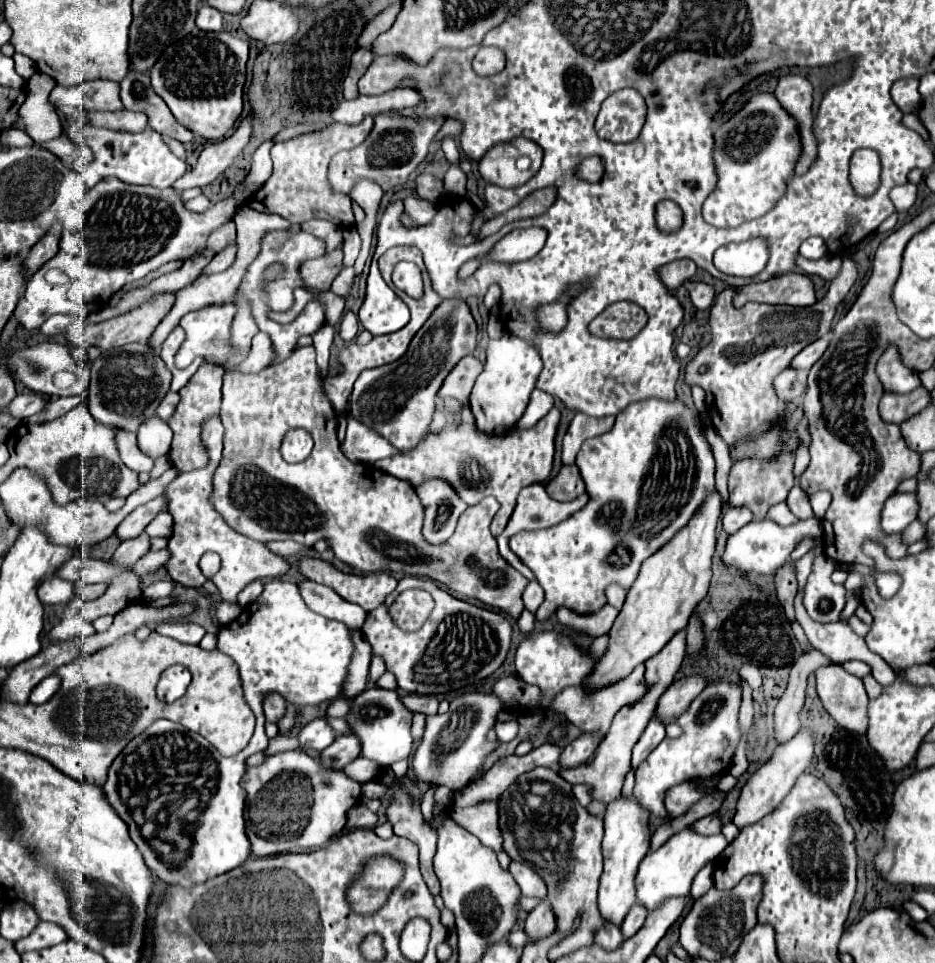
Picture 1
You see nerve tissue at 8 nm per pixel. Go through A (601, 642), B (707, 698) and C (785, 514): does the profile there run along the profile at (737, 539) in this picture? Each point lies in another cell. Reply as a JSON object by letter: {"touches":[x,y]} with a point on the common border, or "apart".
{"A":"apart","B":"apart","C":{"touches":[780,524]}}

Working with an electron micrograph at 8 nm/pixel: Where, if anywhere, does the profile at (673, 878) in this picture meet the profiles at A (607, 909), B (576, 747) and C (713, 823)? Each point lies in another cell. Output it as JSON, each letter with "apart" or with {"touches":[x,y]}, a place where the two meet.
{"A":{"touches":[636,875]},"B":"apart","C":{"touches":[702,833]}}

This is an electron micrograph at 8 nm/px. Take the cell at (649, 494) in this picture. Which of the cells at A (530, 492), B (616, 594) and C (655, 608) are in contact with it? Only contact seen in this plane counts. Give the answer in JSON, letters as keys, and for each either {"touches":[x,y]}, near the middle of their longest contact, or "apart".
{"A":{"touches":[538,529]},"B":{"touches":[609,586]},"C":{"touches":[670,539]}}

